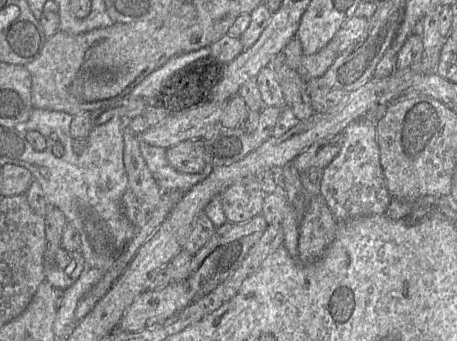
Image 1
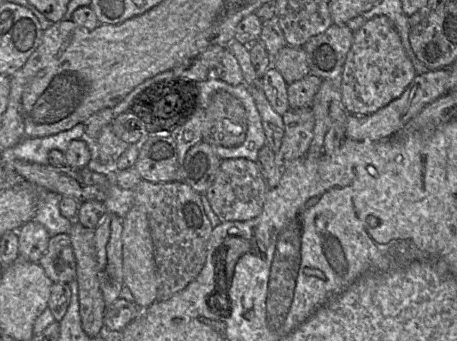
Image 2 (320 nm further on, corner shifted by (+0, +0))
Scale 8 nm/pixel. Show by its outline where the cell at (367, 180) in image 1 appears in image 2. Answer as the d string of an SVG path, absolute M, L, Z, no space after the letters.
M385 16L369 19L354 33L343 65L341 93L345 110L356 116L372 114L400 97L416 75L393 23Z

